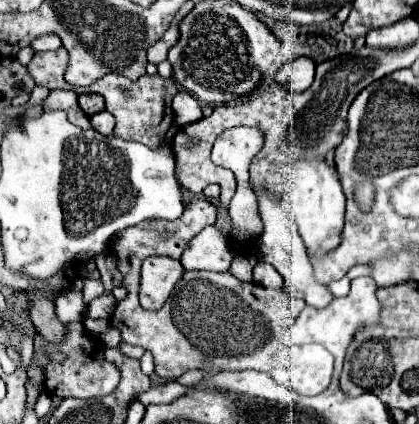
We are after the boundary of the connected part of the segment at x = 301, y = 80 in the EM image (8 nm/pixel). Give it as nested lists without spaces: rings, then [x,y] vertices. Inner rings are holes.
[[[299,56],[281,66],[281,70],[277,72],[277,82],[283,84],[289,92],[299,94],[311,86],[313,76],[315,76],[315,62],[311,58]]]

